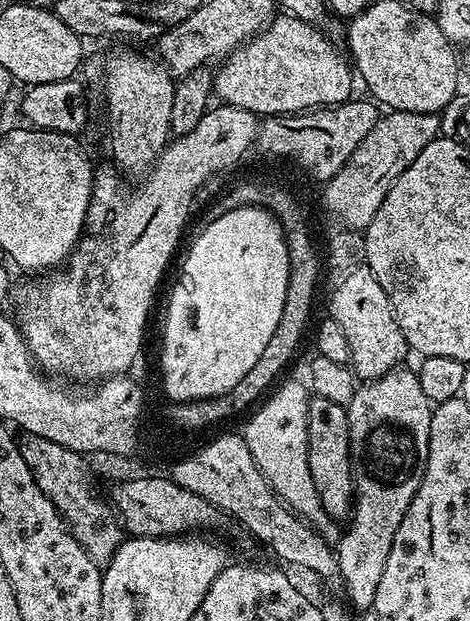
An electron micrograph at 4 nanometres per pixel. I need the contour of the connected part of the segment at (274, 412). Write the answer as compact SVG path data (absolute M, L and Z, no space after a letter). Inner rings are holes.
M285 380L249 413L251 416L246 424L244 439L248 450L252 450L256 466L260 466L275 494L286 503L287 508L311 524L327 544L334 546L340 535L339 525L322 509L320 494L316 494L316 482L312 482L312 470L308 470L308 406L312 396L303 381L302 385L298 380Z

